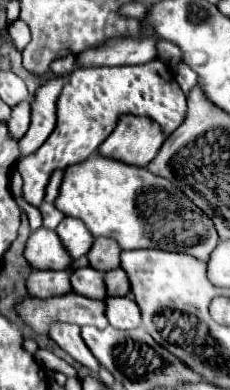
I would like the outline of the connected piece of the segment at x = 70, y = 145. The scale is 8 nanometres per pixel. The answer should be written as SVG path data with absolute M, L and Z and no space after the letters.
M158 58L145 63L145 65L135 65L135 67L95 67L95 69L73 71L61 91L59 101L57 101L57 125L55 125L53 133L47 137L43 147L39 147L35 153L31 153L29 157L25 157L23 161L17 163L17 169L25 181L23 183L25 201L31 203L33 207L39 207L43 203L45 187L49 183L51 173L55 169L67 169L75 163L83 163L89 155L97 153L99 145L111 135L111 131L115 129L115 121L121 115L129 113L129 115L149 117L149 119L157 121L163 127L163 131L169 135L185 119L185 111L187 111L185 93L181 91L181 87L175 81L173 71L165 63L161 63Z

